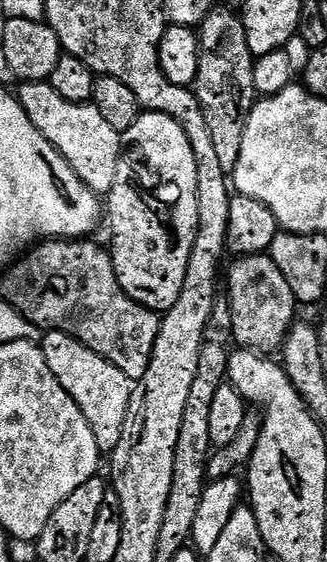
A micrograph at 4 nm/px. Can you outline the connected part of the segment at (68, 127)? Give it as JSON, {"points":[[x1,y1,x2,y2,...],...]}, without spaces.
{"points":[[49,81,21,82,20,89,16,91,17,100,23,112,35,124,37,131,61,153,63,160,71,164,75,176,86,188,98,196,108,196,115,184,115,172,119,172,121,159,121,134,95,108,92,104,79,102,65,102,59,92]]}

